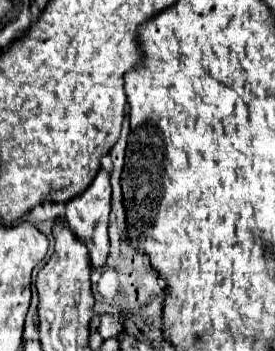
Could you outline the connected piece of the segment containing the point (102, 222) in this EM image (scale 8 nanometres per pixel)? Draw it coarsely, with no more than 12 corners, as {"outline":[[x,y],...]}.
{"outline":[[105,169],[65,203],[95,269],[109,255],[111,185]]}

